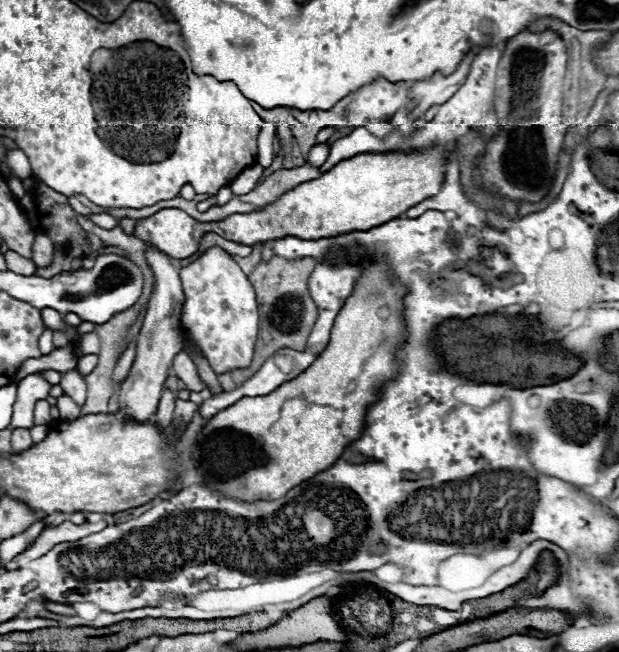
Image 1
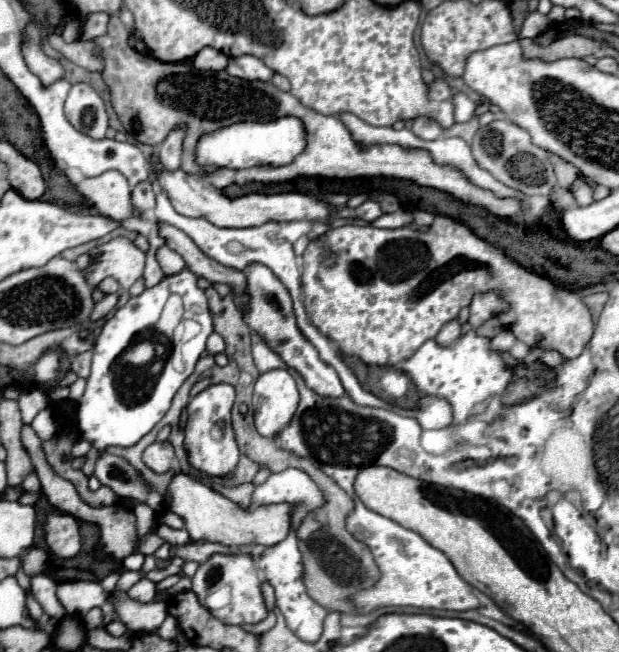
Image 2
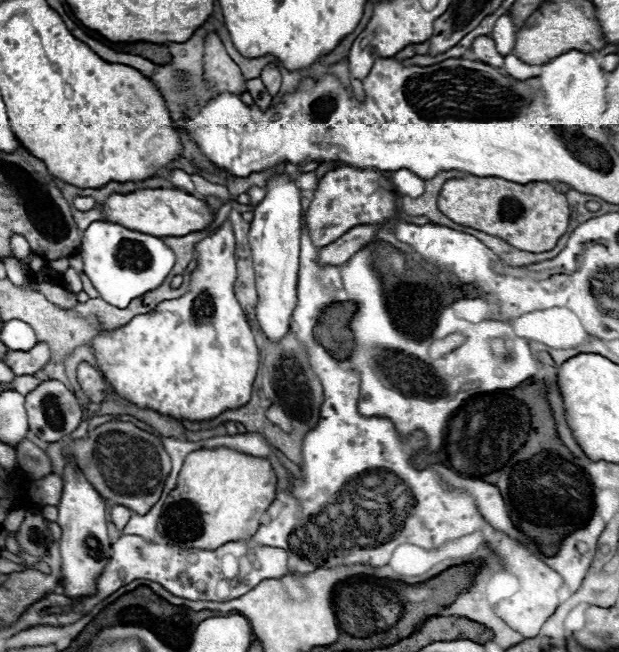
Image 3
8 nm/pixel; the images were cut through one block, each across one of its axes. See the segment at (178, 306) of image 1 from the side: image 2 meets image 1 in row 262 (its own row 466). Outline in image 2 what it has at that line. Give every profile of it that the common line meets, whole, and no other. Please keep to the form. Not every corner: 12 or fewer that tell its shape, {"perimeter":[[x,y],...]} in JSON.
{"perimeter":[[154,442],[144,450],[144,464],[154,472],[172,468],[170,442]]}

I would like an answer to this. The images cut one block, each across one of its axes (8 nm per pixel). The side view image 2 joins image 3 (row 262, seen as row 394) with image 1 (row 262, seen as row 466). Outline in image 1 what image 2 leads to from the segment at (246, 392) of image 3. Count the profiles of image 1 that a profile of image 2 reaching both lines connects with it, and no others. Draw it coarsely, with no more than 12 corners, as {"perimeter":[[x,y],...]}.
{"perimeter":[[228,252],[182,268],[184,336],[246,368],[258,302]]}

